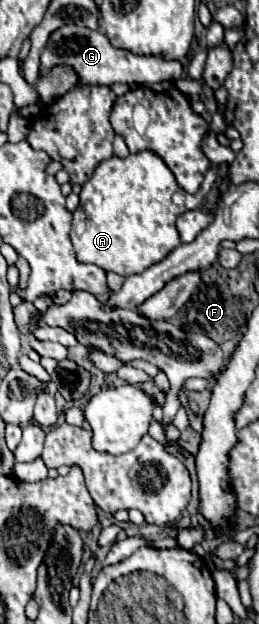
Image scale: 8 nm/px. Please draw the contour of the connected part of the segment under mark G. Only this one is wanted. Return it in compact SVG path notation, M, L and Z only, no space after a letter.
M64 25L56 29L42 55L40 55L40 75L50 73L56 65L68 65L78 75L78 85L114 85L114 83L158 83L158 81L176 81L182 77L182 65L178 61L166 61L154 55L134 55L124 49L116 49L110 45L108 37L98 29Z

